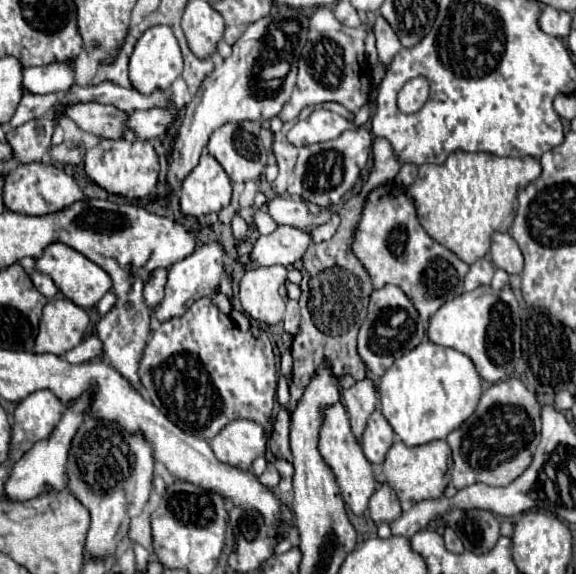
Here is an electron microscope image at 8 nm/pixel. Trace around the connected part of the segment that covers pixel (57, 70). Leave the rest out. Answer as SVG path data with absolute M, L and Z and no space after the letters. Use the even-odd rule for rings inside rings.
M57 61L23 71L23 87L29 93L65 93L73 85L75 61Z

